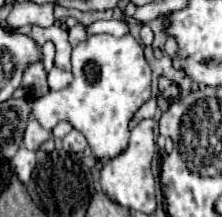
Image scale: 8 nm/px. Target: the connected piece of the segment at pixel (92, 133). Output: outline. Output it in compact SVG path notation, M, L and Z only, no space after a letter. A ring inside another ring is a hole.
M107 33L91 35L79 43L73 49L71 65L73 83L33 101L31 113L45 129L53 129L59 121L67 121L81 131L95 157L93 169L99 173L107 159L113 159L127 149L131 137L129 121L151 97L151 67L133 35L113 37Z

